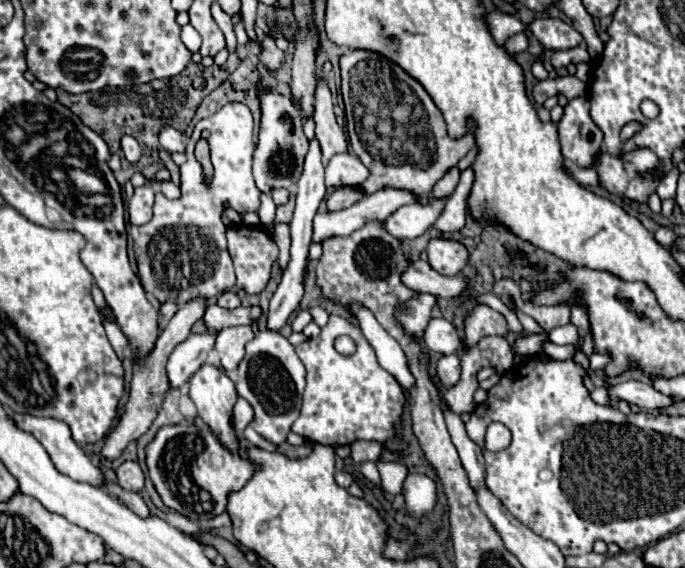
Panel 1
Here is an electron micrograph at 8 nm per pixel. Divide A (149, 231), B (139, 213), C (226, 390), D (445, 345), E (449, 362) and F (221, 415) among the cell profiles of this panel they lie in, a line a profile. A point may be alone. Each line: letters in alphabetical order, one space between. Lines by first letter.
A
B
C F
D
E

